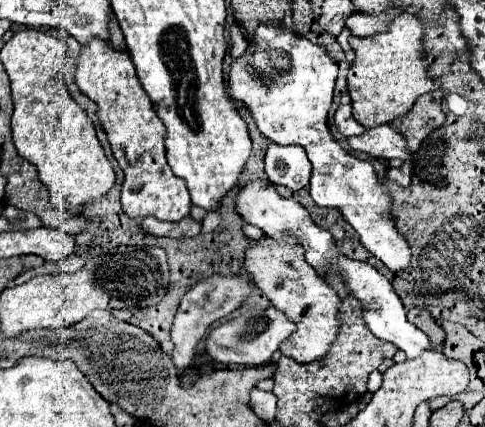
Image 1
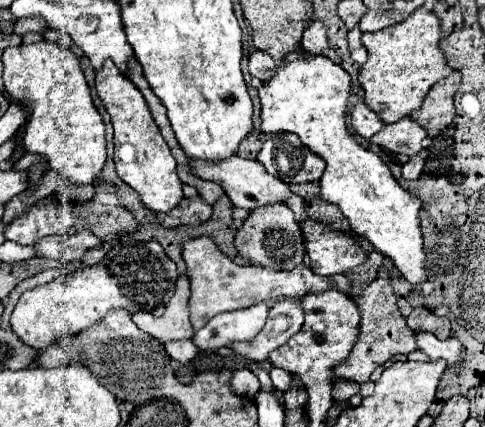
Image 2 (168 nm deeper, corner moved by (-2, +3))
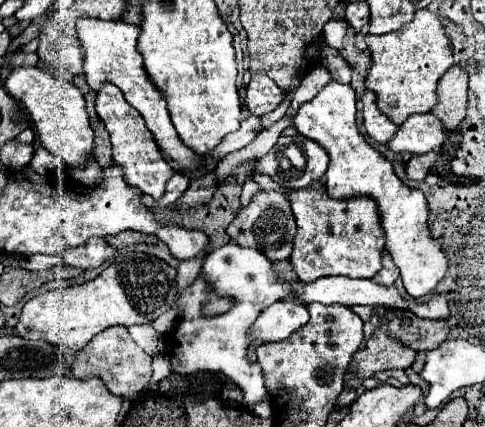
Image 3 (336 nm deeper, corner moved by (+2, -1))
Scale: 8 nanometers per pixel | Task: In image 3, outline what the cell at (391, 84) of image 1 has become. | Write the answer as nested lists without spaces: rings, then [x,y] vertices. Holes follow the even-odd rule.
[[[420,10],[412,22],[404,24],[396,32],[382,36],[368,34],[366,44],[372,54],[372,66],[364,86],[376,94],[378,110],[398,126],[412,114],[430,112],[430,108],[436,104],[438,80],[454,64],[450,40],[444,34],[440,18],[430,10]]]

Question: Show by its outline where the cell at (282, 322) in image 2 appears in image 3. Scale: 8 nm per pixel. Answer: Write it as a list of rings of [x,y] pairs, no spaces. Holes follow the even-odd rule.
[[[278,300],[264,310],[248,332],[248,342],[278,342],[308,322],[308,310],[294,300]]]

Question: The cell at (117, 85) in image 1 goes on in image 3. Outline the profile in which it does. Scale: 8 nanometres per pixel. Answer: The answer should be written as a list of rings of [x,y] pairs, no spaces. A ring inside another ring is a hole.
[[[106,82],[96,92],[96,112],[106,124],[106,130],[110,132],[112,140],[112,162],[124,172],[124,180],[128,186],[138,188],[142,194],[152,196],[154,200],[160,200],[166,192],[168,180],[174,176],[170,164],[164,160],[158,144],[152,140],[152,134],[148,132],[142,116],[124,100],[120,88]]]

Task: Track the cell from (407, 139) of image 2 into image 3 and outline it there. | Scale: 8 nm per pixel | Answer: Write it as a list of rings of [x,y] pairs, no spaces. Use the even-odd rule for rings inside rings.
[[[414,114],[398,126],[398,132],[386,146],[398,154],[426,154],[430,150],[440,150],[444,138],[446,130],[440,120],[436,120],[432,114]]]

